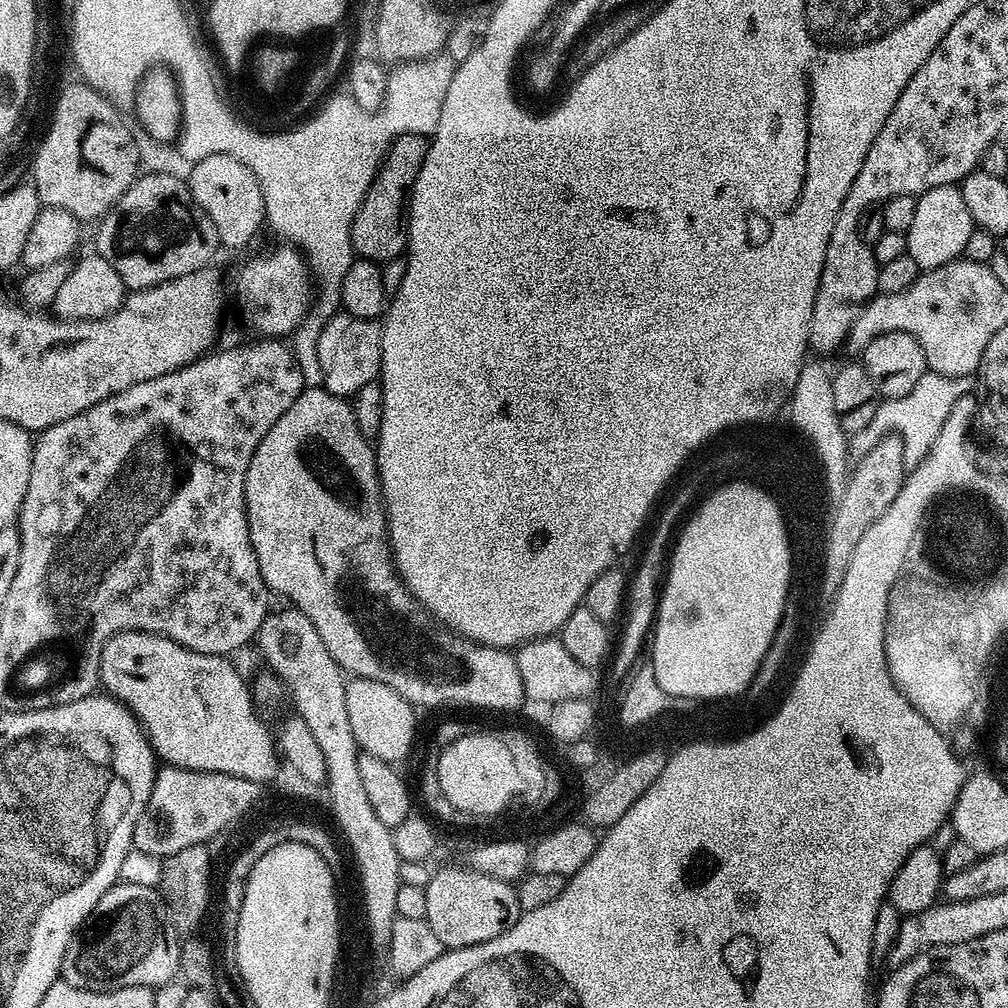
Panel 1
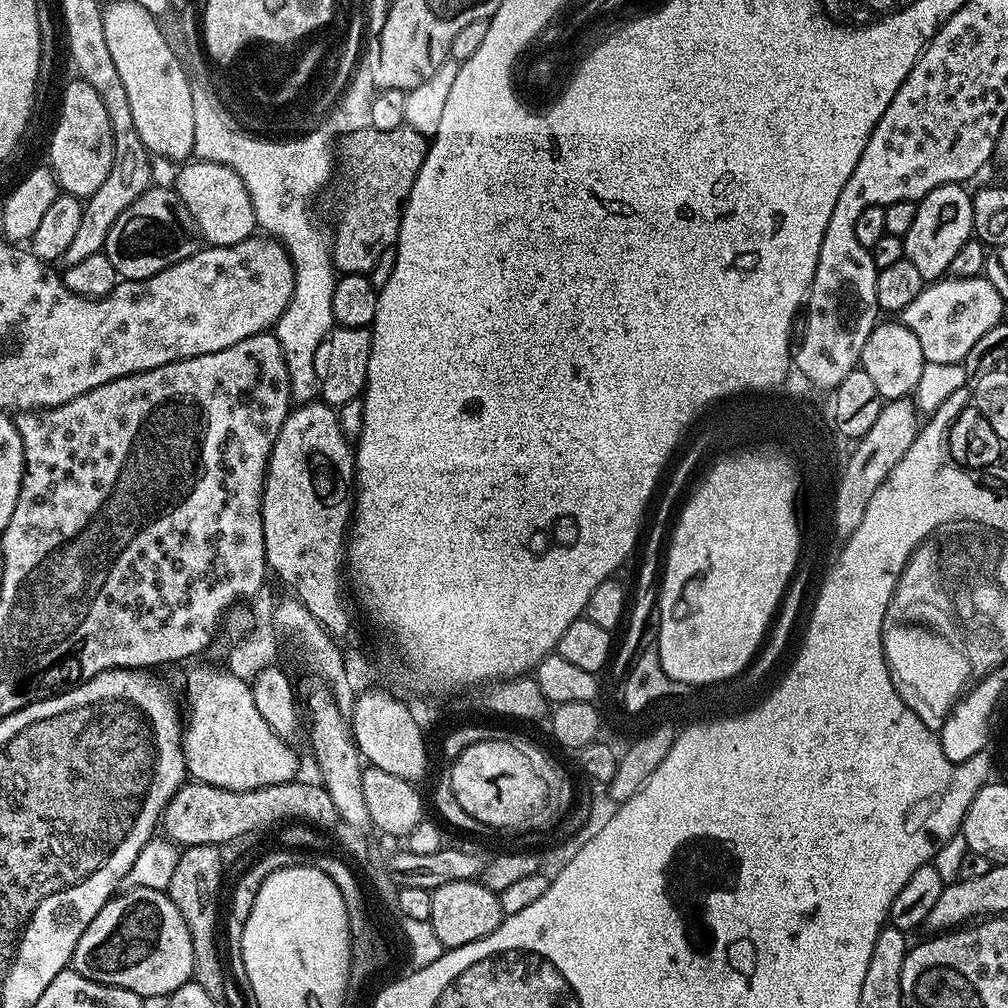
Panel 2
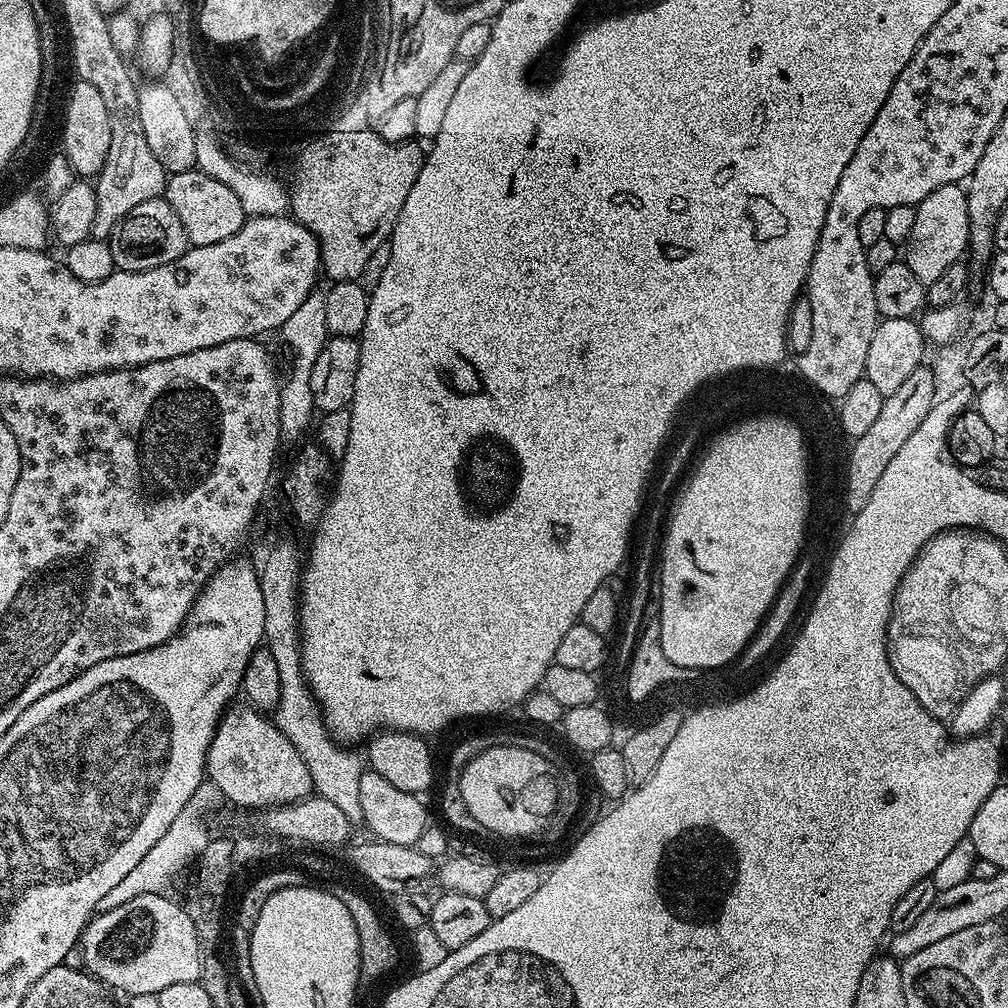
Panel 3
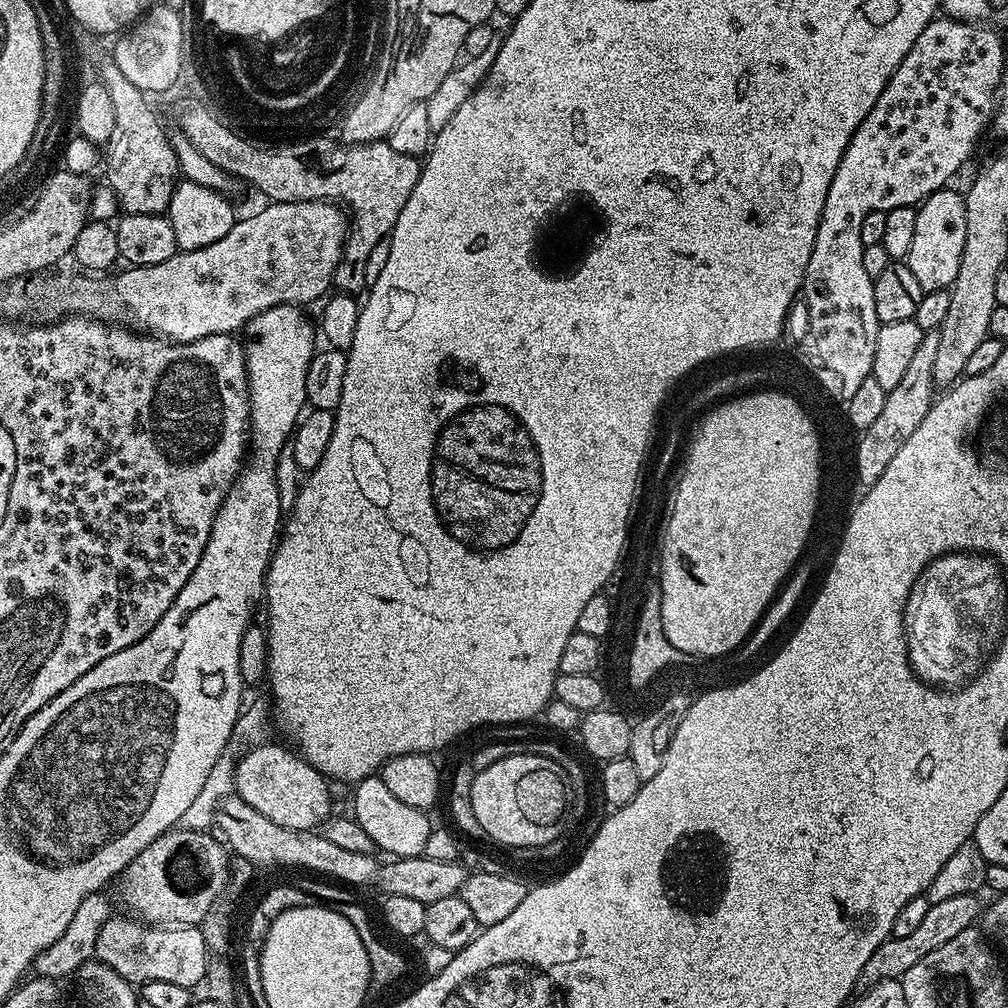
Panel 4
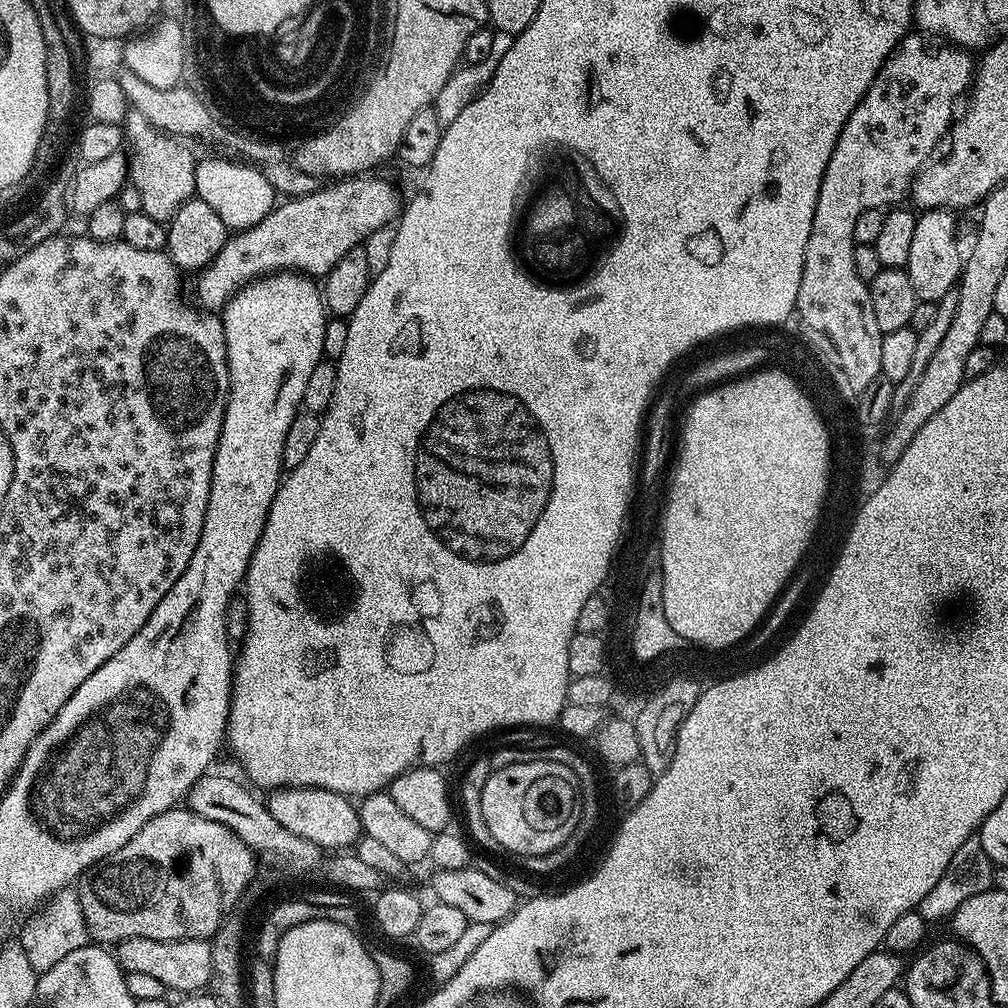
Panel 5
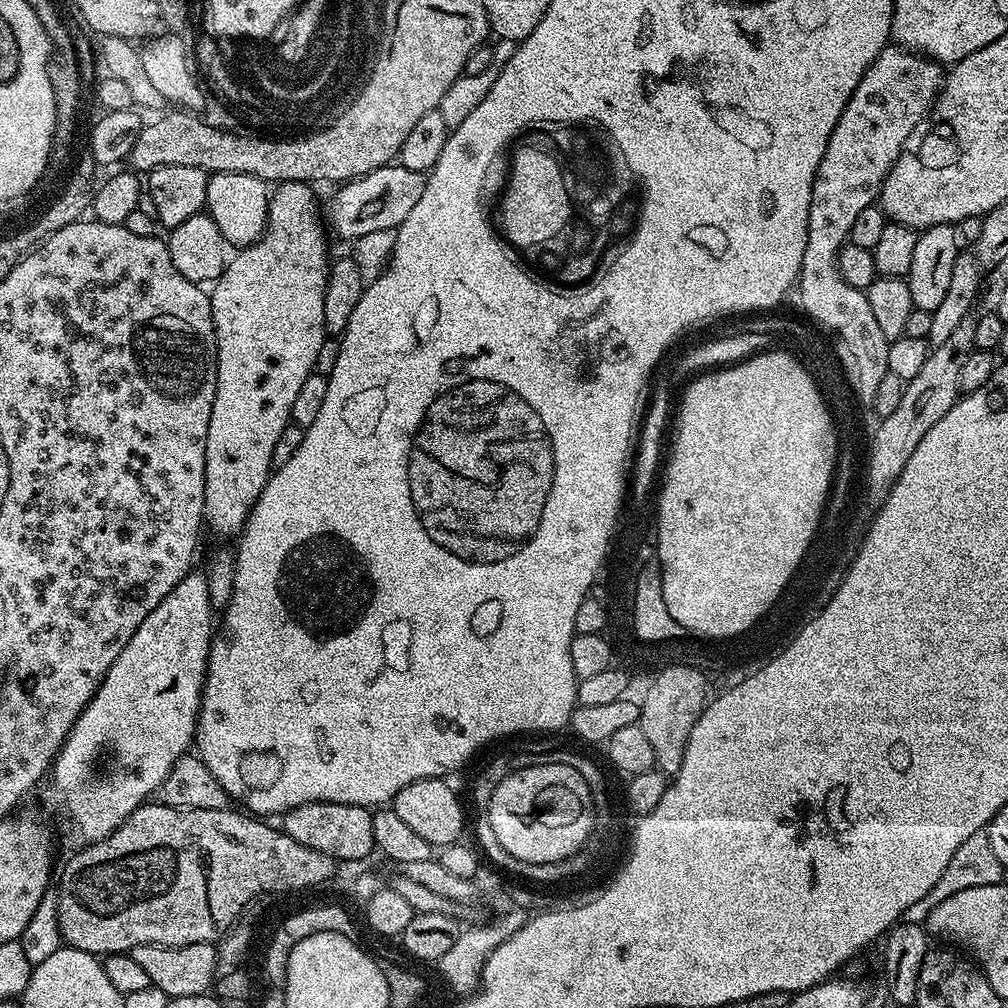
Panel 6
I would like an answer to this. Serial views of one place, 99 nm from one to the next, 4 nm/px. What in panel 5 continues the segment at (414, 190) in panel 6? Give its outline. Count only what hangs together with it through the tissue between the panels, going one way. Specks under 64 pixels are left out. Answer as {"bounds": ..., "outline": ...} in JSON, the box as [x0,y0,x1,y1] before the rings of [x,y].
{"bounds":[195,174,402,310],"outline":[[[361,174],[328,182],[317,187],[315,192],[304,196],[294,196],[277,203],[272,212],[266,214],[257,225],[244,231],[229,235],[222,250],[214,257],[207,268],[199,269],[196,280],[195,303],[204,310],[220,310],[232,299],[235,292],[246,284],[271,276],[274,272],[298,272],[309,278],[323,278],[351,248],[359,248],[364,240],[374,234],[374,230],[389,227],[402,211],[400,192],[388,180],[376,177],[376,174]]]}

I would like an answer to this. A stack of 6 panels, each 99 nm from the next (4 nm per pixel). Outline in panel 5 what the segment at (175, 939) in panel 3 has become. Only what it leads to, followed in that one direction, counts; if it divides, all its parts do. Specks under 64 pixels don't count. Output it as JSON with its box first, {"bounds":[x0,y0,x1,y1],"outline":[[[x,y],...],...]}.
{"bounds":[114,938,212,994],"outline":[[[130,938],[129,940],[123,940],[118,945],[115,945],[114,955],[120,967],[124,969],[125,973],[133,972],[134,974],[147,974],[158,978],[158,982],[162,982],[162,986],[166,990],[171,990],[172,988],[176,994],[196,994],[201,990],[207,989],[212,983],[212,945],[208,940],[155,940],[154,938]]]}

